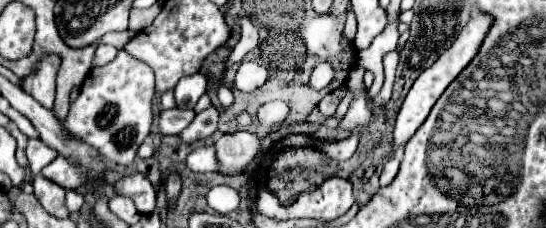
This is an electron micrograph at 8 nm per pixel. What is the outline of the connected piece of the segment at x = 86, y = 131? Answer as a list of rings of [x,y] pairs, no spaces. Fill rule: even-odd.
[[[121,50],[115,60],[89,72],[79,90],[79,96],[71,102],[67,114],[67,130],[75,136],[83,136],[87,144],[91,144],[101,156],[107,156],[111,162],[129,166],[137,156],[137,148],[151,132],[153,98],[153,70],[145,62]]]

